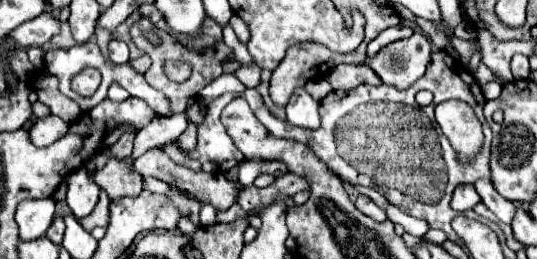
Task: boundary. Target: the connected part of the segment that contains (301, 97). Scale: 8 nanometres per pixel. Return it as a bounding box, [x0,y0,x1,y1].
[287,87,319,127]

